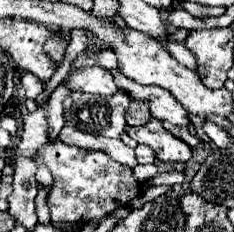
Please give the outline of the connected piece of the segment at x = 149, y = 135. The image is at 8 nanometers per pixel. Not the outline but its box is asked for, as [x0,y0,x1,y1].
[127,119,191,161]

